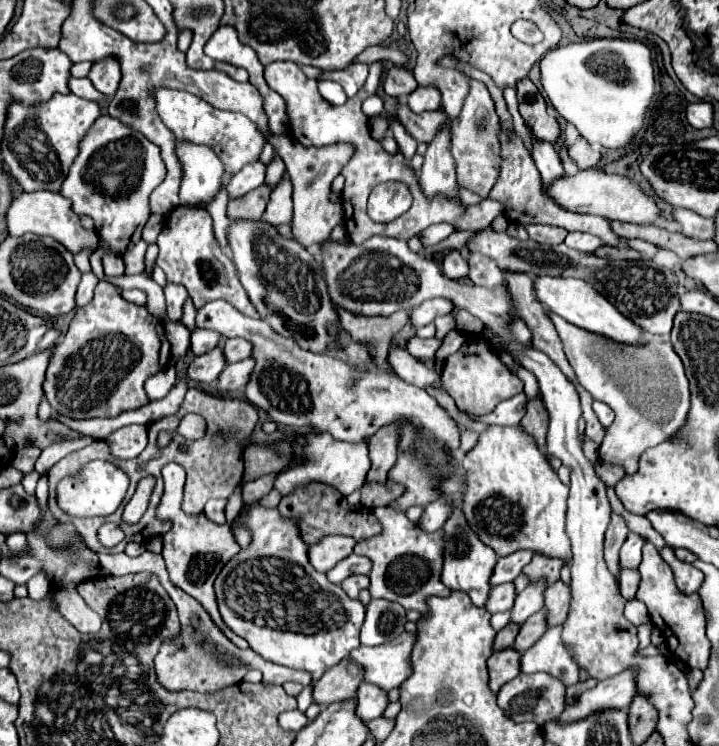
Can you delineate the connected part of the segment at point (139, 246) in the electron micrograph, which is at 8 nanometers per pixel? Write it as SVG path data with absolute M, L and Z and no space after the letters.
M139 240L133 248L129 248L123 254L125 274L141 274L141 272L145 272L145 250L147 250L147 244L143 240Z

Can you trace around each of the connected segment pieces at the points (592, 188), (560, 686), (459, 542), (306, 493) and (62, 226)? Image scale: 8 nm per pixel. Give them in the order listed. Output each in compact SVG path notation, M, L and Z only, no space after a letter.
M583 170L577 172L575 176L555 180L549 188L549 196L553 196L553 202L563 206L565 210L577 214L595 214L607 220L623 220L631 224L655 224L655 220L661 216L661 210L655 204L655 200L649 198L637 182L619 174L605 174L599 170Z
M535 672L535 674L519 674L517 678L513 678L511 682L507 682L499 692L497 692L497 704L505 710L505 714L513 720L513 722L537 722L539 726L543 726L545 722L553 720L555 716L559 716L559 712L563 712L563 704L565 704L565 684L547 674L547 672Z
M455 472L455 476L451 476L449 480L443 482L443 492L447 494L447 498L453 504L453 516L445 522L445 562L443 562L443 574L441 580L449 590L459 590L465 592L467 596L471 596L471 600L477 606L485 606L487 604L487 594L491 592L491 570L497 564L497 556L495 552L485 546L475 532L467 526L465 516L461 512L461 492L463 492L463 476L461 472Z
M311 482L305 488L297 488L293 494L283 496L279 504L279 512L283 516L295 516L299 520L301 536L307 544L317 544L321 538L329 534L343 534L351 536L355 540L367 540L371 536L377 536L381 532L377 516L373 516L373 510L359 506L349 506L345 496L339 494L337 488L321 484L321 482Z
M19 192L7 212L7 224L11 236L23 236L27 232L37 236L51 236L73 254L79 252L83 246L97 246L95 230L85 230L79 224L79 216L71 210L71 200L61 196L59 192Z

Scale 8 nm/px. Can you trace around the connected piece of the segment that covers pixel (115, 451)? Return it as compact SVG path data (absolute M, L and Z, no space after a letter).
M129 424L115 432L111 432L105 442L109 444L109 452L117 460L129 460L143 452L147 446L147 426Z

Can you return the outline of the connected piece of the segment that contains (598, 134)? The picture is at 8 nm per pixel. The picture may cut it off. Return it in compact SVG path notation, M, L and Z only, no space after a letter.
M585 40L567 44L547 52L541 60L541 84L553 108L573 124L589 144L597 142L603 148L627 148L645 128L645 116L655 96L655 70L651 50L639 40Z

